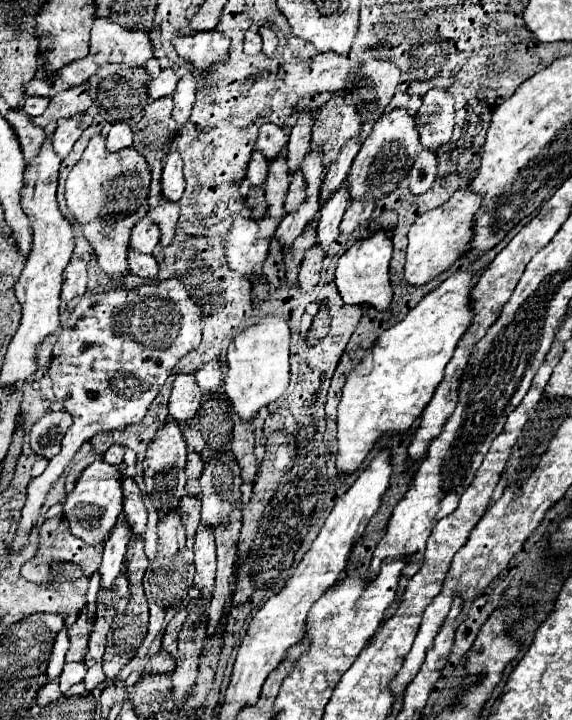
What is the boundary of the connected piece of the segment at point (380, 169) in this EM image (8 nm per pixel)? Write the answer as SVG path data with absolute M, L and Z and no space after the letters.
M393 108L375 122L371 134L365 138L357 158L353 160L351 172L347 176L351 198L361 200L377 200L389 192L393 192L399 182L409 174L415 156L419 150L419 132L415 128L413 116L403 108Z

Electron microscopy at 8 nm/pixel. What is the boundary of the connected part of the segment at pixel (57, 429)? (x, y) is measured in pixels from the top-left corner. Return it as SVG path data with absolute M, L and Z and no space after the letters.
M57 410L57 412L49 412L45 414L41 420L37 420L31 428L31 450L37 456L43 456L47 460L51 460L55 454L59 454L61 450L61 440L67 432L67 428L71 426L71 416L65 410Z

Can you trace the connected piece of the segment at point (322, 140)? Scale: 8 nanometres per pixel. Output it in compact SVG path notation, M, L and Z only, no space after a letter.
M333 98L327 104L323 104L317 112L313 112L313 138L311 138L311 144L313 144L313 148L323 152L325 166L335 162L335 158L337 158L339 150L343 148L343 144L359 132L359 126L361 126L361 122L359 122L359 114L355 114L355 106L347 104L343 98Z

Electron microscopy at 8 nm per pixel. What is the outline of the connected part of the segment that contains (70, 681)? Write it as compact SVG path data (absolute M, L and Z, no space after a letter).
M73 662L73 664L65 664L61 676L59 676L59 684L61 684L61 690L67 692L73 684L77 682L83 682L85 678L85 672L87 672L87 666L83 662Z

